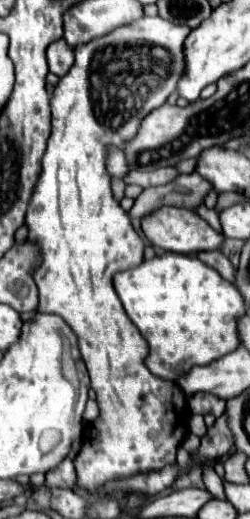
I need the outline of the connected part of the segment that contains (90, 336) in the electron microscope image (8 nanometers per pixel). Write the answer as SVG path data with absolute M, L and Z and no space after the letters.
M142 17L128 27L120 27L112 33L106 33L104 37L80 43L74 49L74 65L64 77L60 77L50 99L52 133L42 157L42 173L38 175L28 205L26 227L30 243L38 247L38 253L42 257L40 265L36 265L32 271L38 287L38 311L60 315L70 325L70 329L78 337L78 349L88 367L90 385L98 397L100 417L88 427L82 451L74 459L80 487L76 491L80 491L80 497L88 503L96 503L102 499L100 485L110 479L162 469L164 465L176 463L176 447L188 431L186 415L190 415L190 409L186 405L184 393L172 381L160 379L148 371L148 367L144 365L144 357L148 353L146 341L128 319L112 287L112 275L116 271L132 269L142 263L144 243L134 231L128 213L114 199L110 173L106 169L108 147L114 145L124 151L124 145L132 137L136 137L140 121L152 109L164 105L168 95L174 93L176 83L184 73L182 43L188 33L190 29L184 25L172 25L160 17Z

